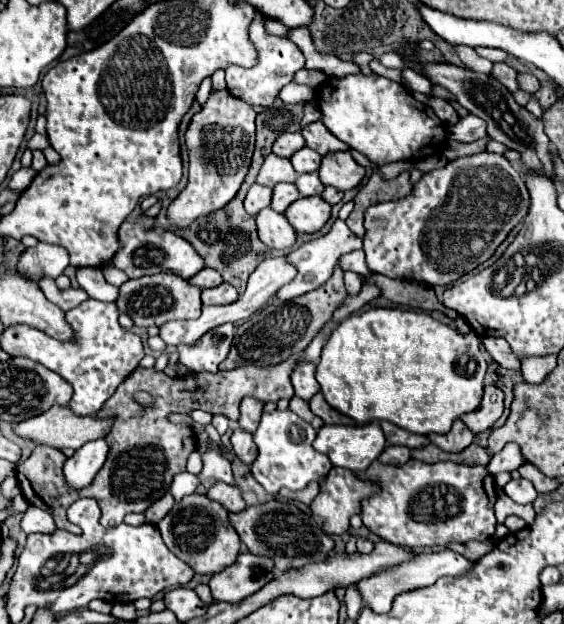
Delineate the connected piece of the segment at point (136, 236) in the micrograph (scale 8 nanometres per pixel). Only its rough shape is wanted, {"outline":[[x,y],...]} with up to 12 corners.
{"outline":[[123,222],[115,268],[129,278],[173,272],[205,264],[165,228]]}

